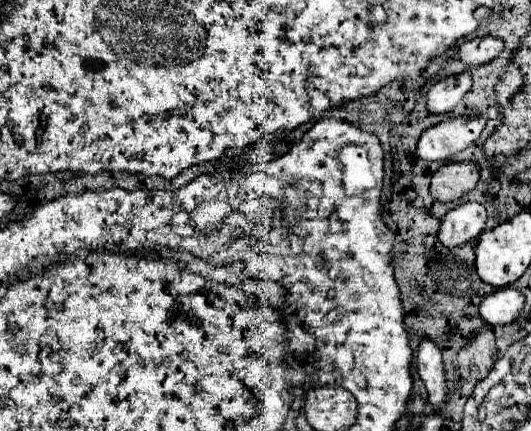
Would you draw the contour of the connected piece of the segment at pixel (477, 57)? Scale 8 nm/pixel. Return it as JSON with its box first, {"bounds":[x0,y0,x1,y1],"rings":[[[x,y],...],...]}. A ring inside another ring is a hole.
{"bounds":[460,37,504,69],"rings":[[[476,37],[466,41],[460,47],[460,59],[462,63],[470,69],[470,67],[478,67],[484,63],[490,63],[492,59],[496,59],[500,55],[500,51],[504,49],[504,43],[496,37]]]}

